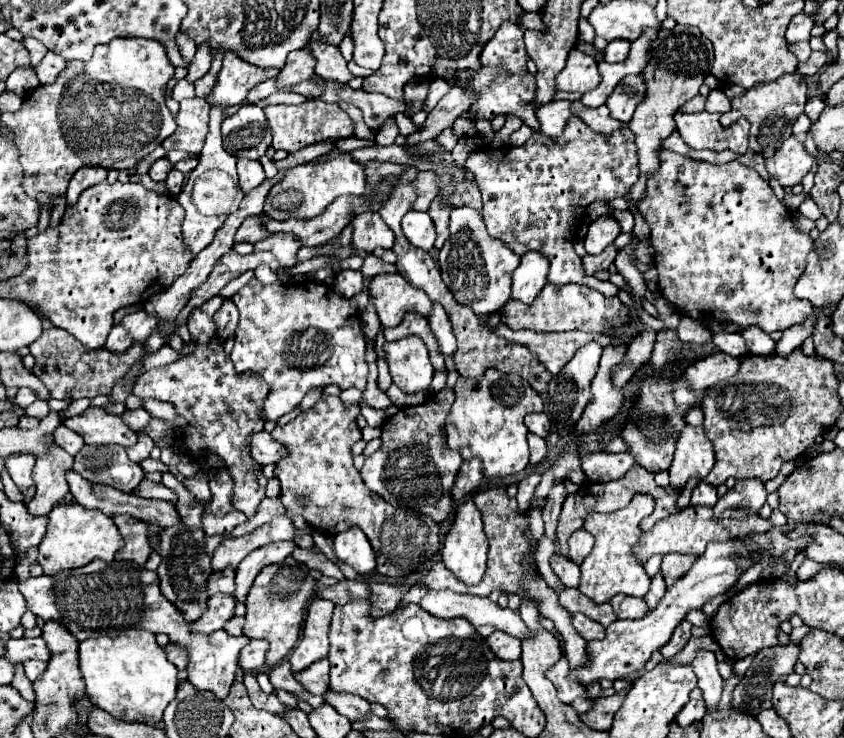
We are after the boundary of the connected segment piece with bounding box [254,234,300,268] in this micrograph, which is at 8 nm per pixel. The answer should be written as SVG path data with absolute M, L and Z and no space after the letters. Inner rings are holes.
M272 234L264 240L260 240L258 244L254 244L256 250L270 250L280 266L294 266L296 264L296 252L300 248L300 242L294 240L292 234Z

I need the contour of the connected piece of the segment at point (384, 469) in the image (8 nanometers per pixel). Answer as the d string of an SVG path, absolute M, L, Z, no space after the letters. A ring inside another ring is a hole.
M442 388L420 406L402 408L382 426L382 448L366 458L360 476L364 484L392 506L404 506L430 516L440 524L452 512L450 490L456 482L462 456L448 448L444 424L454 402L454 392Z

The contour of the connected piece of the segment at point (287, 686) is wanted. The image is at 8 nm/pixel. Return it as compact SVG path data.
M282 660L280 664L276 664L274 668L268 670L268 678L274 686L274 690L286 690L286 692L292 692L294 696L298 696L302 702L308 702L308 700L314 700L314 708L322 706L326 702L326 696L314 696L310 692L306 692L306 688L302 688L302 684L294 678L294 674L290 672L290 662L288 660Z

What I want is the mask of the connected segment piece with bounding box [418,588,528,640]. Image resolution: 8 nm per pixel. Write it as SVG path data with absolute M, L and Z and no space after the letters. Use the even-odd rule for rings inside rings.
M444 588L444 590L428 590L426 596L418 602L418 606L426 612L430 612L432 616L436 618L458 618L458 616L464 616L468 622L472 622L474 626L482 626L482 624L490 624L502 632L508 632L512 636L518 636L520 640L528 636L528 630L526 626L522 624L522 618L518 616L516 610L510 610L510 608L500 608L498 604L494 604L490 598L482 598L482 596L472 596L472 594L458 594L450 588Z

